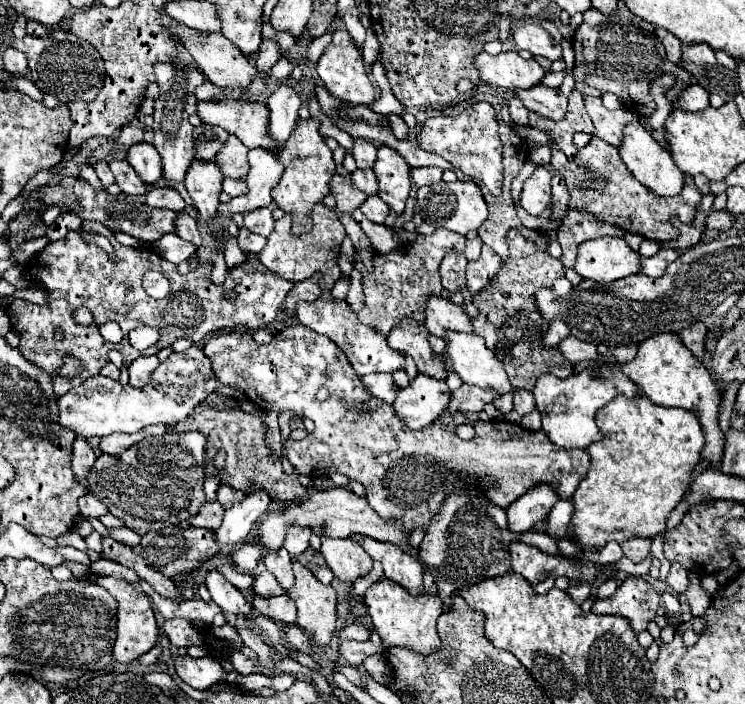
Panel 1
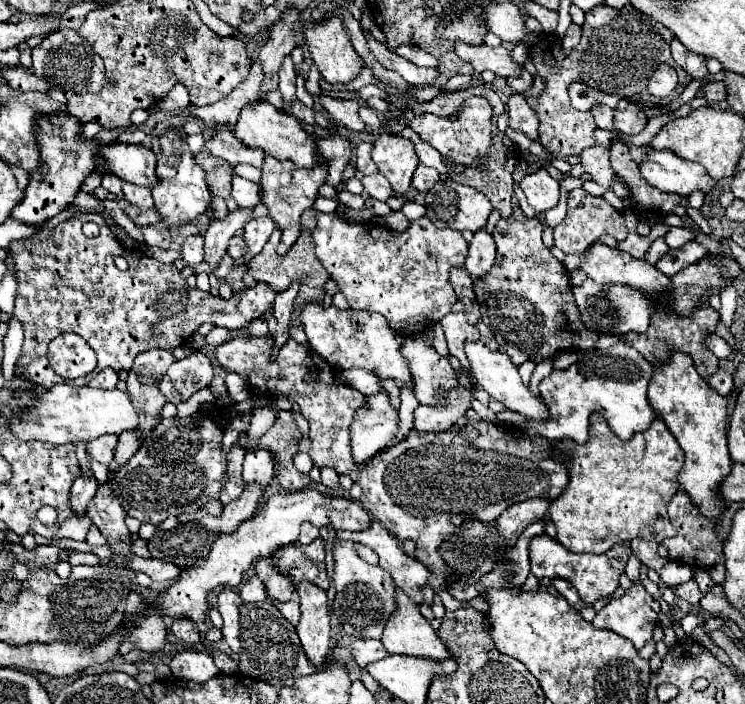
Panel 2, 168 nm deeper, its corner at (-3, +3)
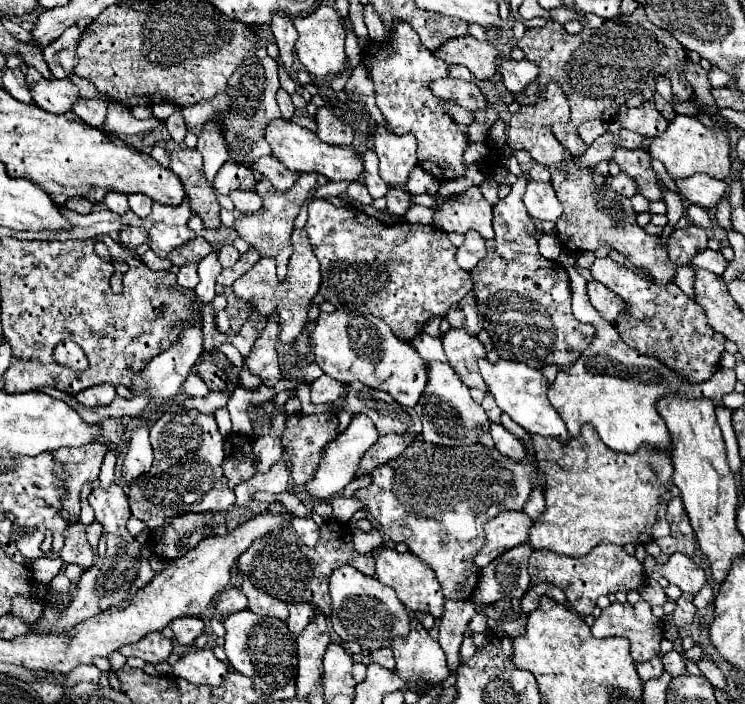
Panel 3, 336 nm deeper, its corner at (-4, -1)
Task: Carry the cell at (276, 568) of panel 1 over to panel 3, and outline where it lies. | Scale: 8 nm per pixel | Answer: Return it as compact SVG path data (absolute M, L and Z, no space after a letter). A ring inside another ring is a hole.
M243 580L241 590L245 592L245 596L249 600L247 610L251 610L253 614L257 614L261 618L277 618L281 622L287 622L289 616L287 616L287 604L285 602L275 600L269 594L257 590L249 580Z

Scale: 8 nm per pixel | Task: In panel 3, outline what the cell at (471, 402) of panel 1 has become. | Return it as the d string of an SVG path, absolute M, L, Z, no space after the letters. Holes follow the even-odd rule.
M397 434L381 436L377 440L377 444L373 444L373 448L369 448L369 452L365 452L365 456L361 458L361 464L355 472L355 478L371 474L377 466L399 456L411 444L411 440L413 440L411 436L397 436Z

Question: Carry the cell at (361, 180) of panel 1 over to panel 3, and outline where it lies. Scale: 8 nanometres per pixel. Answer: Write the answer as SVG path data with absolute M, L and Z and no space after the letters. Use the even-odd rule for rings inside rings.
M391 188L385 198L387 198L387 210L397 214L397 216L403 216L411 206L413 196L401 188Z

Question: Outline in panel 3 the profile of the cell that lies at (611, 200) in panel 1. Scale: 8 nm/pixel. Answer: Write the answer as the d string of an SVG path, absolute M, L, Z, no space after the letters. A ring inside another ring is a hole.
M615 148L613 160L621 166L623 172L631 174L635 182L639 184L639 192L647 200L661 200L661 190L655 180L655 172L651 168L651 158L645 150L627 150L627 148Z

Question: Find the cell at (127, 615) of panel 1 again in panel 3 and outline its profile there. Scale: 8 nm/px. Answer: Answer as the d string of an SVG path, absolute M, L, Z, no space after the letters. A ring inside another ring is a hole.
M151 632L147 634L145 638L141 638L139 642L135 644L127 644L123 648L119 648L119 652L123 656L137 656L149 664L159 664L159 662L165 662L169 658L173 650L173 644L171 640L165 640L161 632Z

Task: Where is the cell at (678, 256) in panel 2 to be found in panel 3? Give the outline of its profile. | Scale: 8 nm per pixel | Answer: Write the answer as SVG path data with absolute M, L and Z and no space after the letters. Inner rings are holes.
M709 248L703 250L703 252L699 252L697 256L693 256L691 264L697 266L697 268L711 270L711 272L715 272L717 276L721 276L721 274L725 272L725 268L727 268L727 260L723 258L723 254L721 254L721 252L713 252L713 250L709 250Z

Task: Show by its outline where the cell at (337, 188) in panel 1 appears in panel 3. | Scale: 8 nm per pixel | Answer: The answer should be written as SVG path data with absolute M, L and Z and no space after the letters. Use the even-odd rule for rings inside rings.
M325 104L317 112L317 136L327 144L351 144L353 142L353 128L341 120L335 110Z

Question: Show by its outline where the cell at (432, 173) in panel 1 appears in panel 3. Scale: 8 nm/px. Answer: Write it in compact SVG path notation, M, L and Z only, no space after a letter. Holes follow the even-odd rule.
M421 166L413 168L413 174L409 174L409 180L405 182L405 188L411 194L437 194L439 180L435 180L429 172L425 172Z

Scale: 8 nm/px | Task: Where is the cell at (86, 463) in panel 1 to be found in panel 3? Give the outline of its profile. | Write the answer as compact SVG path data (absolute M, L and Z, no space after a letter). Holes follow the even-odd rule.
M81 522L71 524L65 530L65 544L61 550L61 558L65 564L77 564L87 570L93 564L93 550L85 540L85 526Z

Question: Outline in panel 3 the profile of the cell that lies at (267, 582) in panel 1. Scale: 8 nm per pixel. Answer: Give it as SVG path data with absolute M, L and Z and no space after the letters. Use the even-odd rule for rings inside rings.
M233 588L233 590L225 590L219 594L219 598L215 600L215 610L219 620L227 618L229 614L241 612L247 608L247 596L243 594L241 588Z

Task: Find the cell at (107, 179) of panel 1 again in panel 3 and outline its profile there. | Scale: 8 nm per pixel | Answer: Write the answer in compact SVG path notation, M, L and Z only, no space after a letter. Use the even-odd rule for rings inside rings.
M109 192L109 194L105 196L105 206L107 206L111 212L119 214L119 216L123 216L123 214L129 210L127 196L123 196L123 194L115 194L115 192Z

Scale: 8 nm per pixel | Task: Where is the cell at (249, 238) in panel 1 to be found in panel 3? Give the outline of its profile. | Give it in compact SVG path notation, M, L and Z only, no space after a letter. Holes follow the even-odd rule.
M223 246L223 248L219 250L219 264L221 264L223 268L233 266L237 260L239 260L239 252L237 252L233 246Z

